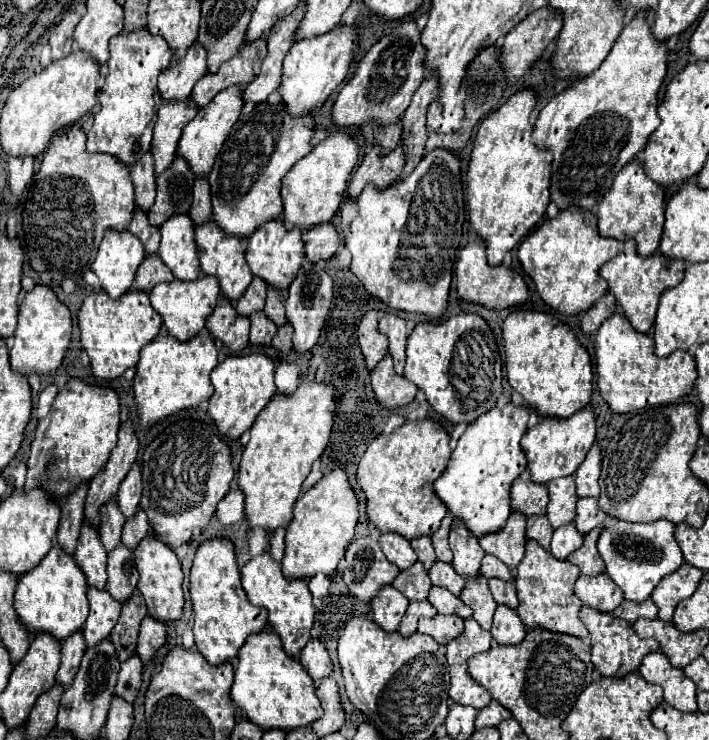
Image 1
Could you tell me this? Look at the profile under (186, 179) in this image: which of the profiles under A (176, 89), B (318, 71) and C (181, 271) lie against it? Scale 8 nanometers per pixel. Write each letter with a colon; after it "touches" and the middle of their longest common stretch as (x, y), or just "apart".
A: apart
B: apart
C: touches (171, 216)

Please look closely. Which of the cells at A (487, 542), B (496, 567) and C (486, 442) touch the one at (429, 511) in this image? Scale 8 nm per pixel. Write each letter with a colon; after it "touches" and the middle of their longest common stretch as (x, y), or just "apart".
A: apart
B: apart
C: touches (435, 480)

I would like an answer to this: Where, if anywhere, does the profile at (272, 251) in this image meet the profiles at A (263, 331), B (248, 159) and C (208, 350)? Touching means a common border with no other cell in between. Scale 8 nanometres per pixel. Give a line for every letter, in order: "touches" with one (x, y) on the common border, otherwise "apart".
A: apart
B: touches (262, 225)
C: apart

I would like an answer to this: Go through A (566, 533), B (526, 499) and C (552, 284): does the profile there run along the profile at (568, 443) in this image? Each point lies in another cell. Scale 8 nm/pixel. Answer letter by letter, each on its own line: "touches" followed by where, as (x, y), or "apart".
A: apart
B: touches (535, 481)
C: apart

